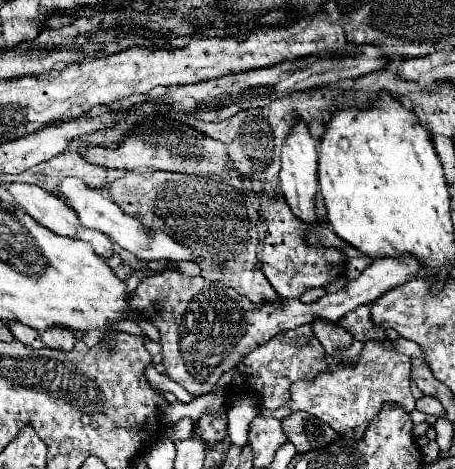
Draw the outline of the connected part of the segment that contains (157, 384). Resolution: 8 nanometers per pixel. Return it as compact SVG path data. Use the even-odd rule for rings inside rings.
M154 355L154 359L152 359L152 363L150 363L150 367L144 371L144 375L146 375L146 379L148 379L148 383L156 389L156 391L170 391L170 393L174 393L180 401L184 401L184 403L188 403L188 401L192 401L194 397L188 393L188 391L184 391L178 383L174 383L172 379L168 379L166 375L162 375L162 373L158 373L156 371L156 365L160 363L160 355Z

